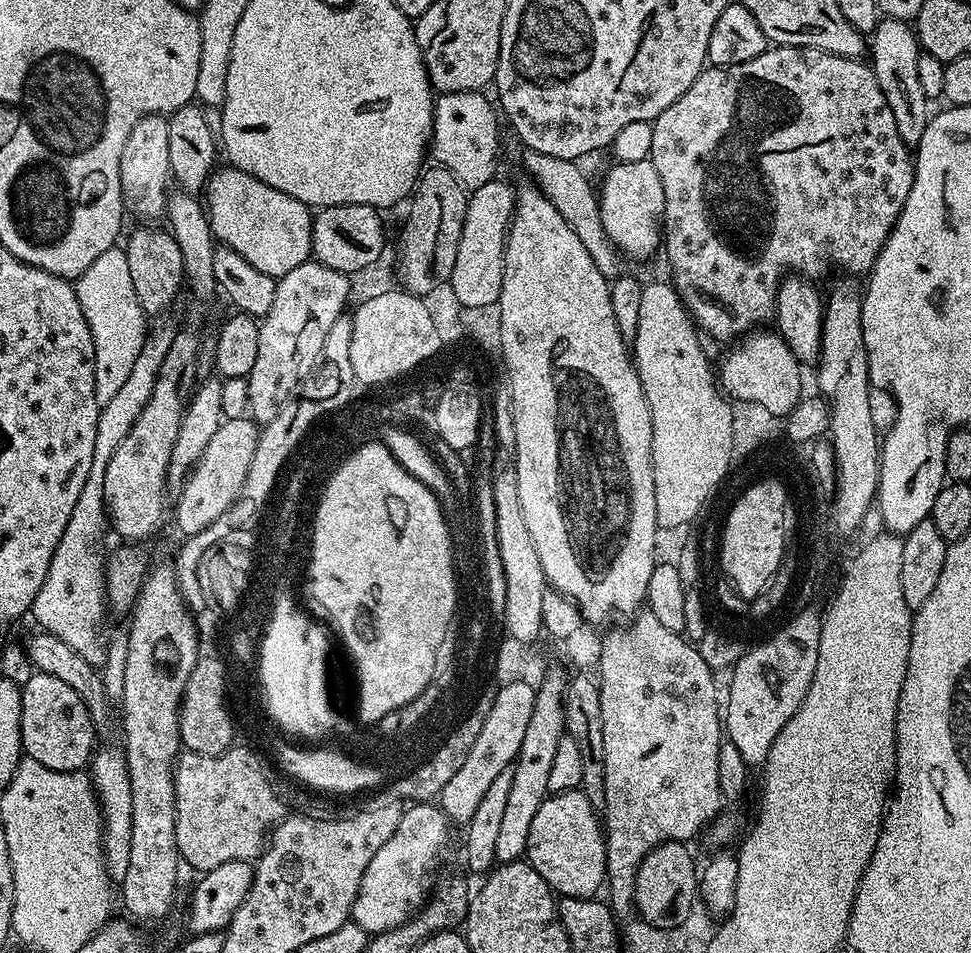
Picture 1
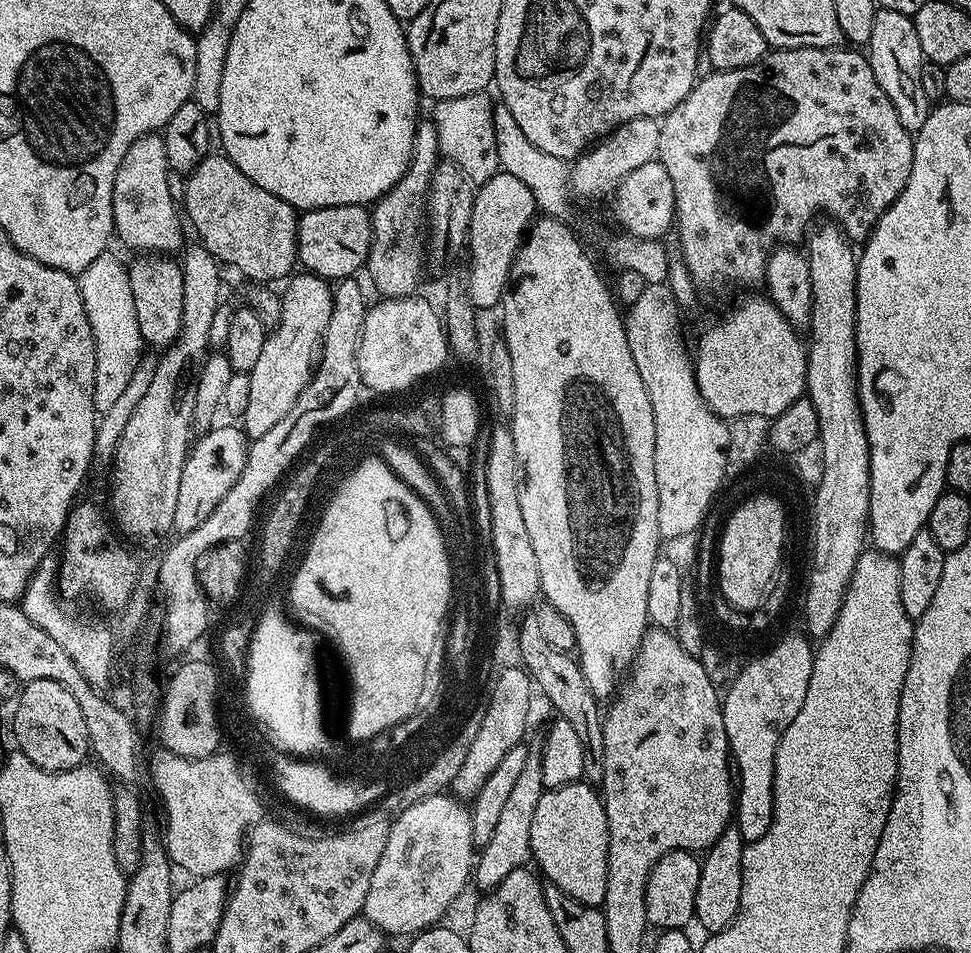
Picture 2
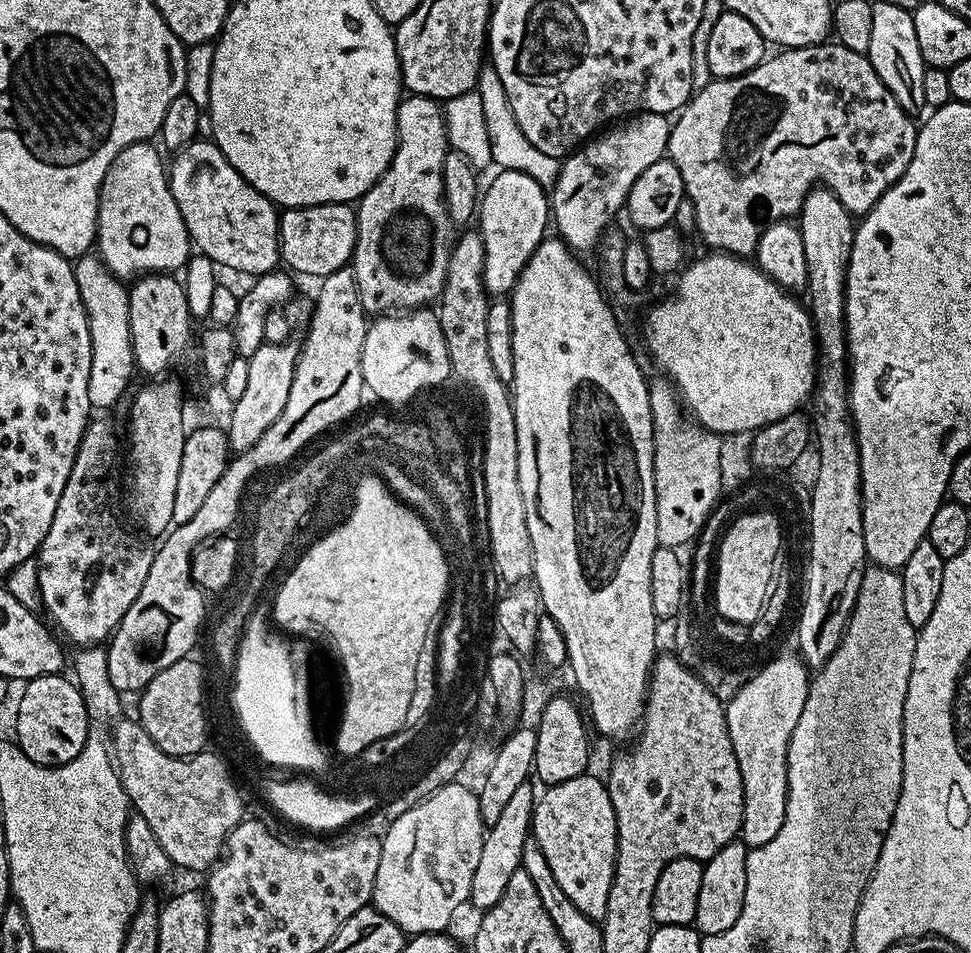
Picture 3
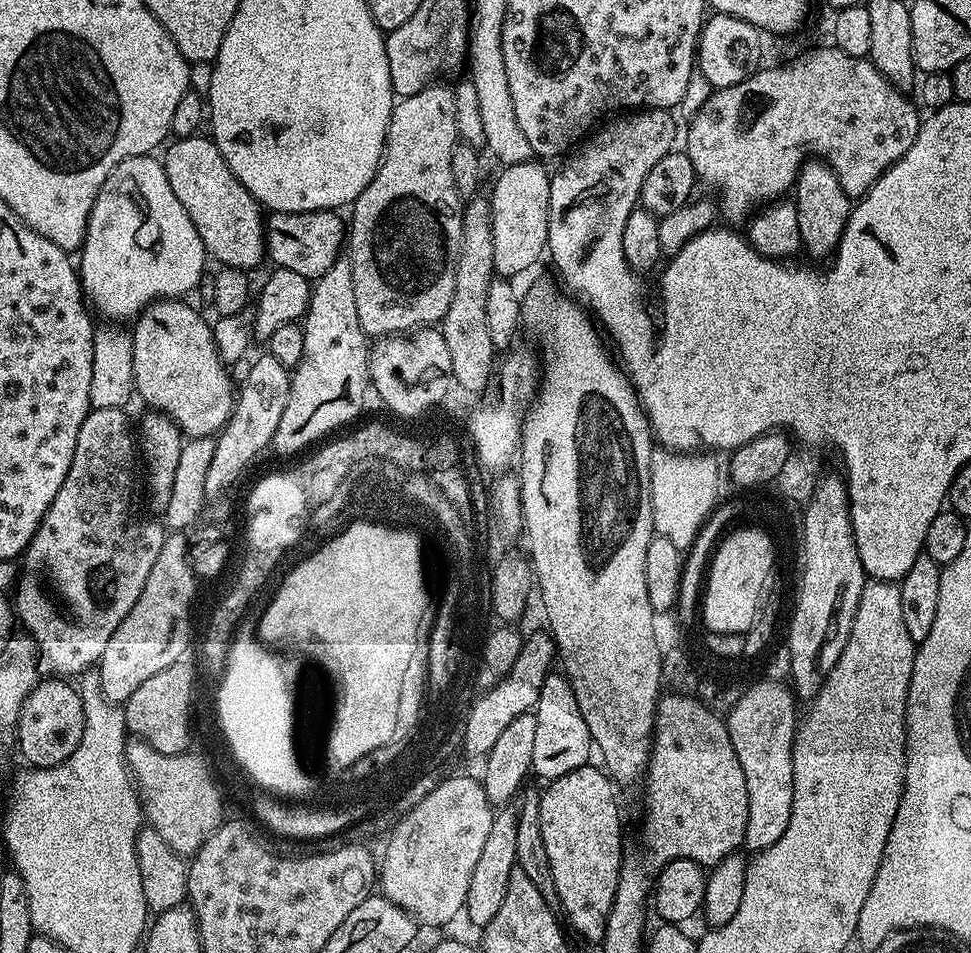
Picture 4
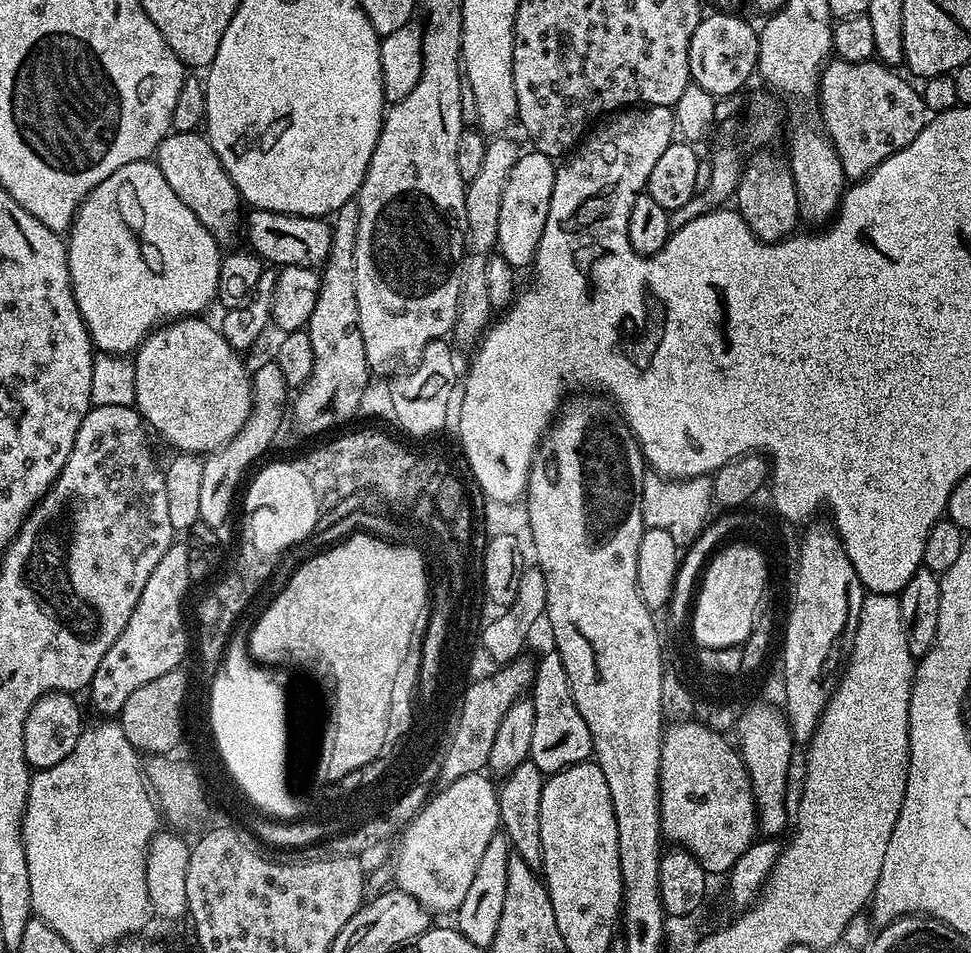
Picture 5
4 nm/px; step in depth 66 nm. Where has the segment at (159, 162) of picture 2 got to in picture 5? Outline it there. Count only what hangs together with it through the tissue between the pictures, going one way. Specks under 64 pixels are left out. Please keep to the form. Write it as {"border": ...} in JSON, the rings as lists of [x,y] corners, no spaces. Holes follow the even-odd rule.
{"border":[[[151,159],[130,162],[94,186],[72,220],[66,247],[72,293],[93,345],[101,353],[135,353],[153,328],[203,313],[203,308],[216,300],[221,245],[178,198]]]}

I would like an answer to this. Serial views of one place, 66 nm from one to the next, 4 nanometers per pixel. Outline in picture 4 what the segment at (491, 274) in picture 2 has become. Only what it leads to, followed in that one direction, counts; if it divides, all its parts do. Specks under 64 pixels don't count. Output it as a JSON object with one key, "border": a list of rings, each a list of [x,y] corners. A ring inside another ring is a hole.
{"border":[[[527,160],[521,164],[509,164],[501,167],[500,177],[490,191],[492,202],[492,229],[494,230],[494,270],[500,278],[515,278],[523,272],[528,272],[540,259],[545,259],[548,246],[548,215],[552,209],[552,191],[550,182],[552,177],[549,169]]]}

